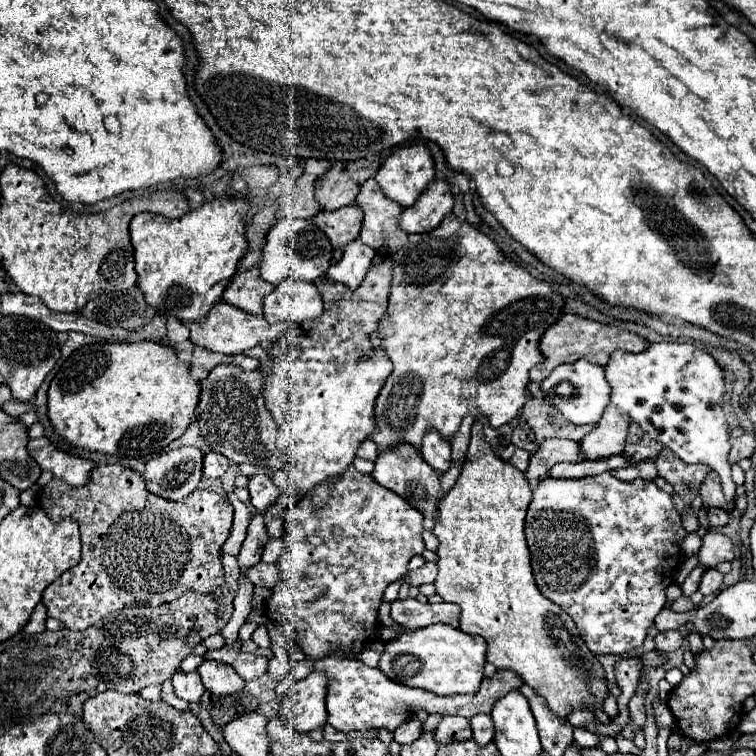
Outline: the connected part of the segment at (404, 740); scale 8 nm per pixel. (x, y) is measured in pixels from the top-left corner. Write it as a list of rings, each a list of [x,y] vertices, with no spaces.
[[[409,717],[407,721],[403,721],[403,725],[399,725],[399,729],[395,729],[393,739],[401,745],[407,745],[413,743],[421,733],[423,733],[423,721],[419,721],[417,717]]]

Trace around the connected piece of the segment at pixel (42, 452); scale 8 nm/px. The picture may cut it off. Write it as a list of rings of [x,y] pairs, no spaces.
[[[45,437],[31,439],[27,449],[43,471],[53,471],[55,477],[63,479],[73,487],[87,485],[87,481],[91,481],[91,469],[97,467],[97,463],[91,459],[83,459],[57,449],[57,445],[53,445]]]

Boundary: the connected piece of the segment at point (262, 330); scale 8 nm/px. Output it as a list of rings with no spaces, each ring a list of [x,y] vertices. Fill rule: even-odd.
[[[217,301],[211,307],[211,313],[207,313],[207,317],[203,319],[203,323],[187,323],[189,331],[191,331],[191,341],[197,347],[215,351],[215,353],[223,353],[223,355],[237,355],[245,349],[251,349],[255,345],[259,345],[261,341],[275,341],[277,337],[281,337],[283,333],[289,331],[291,323],[289,321],[281,321],[281,323],[267,323],[267,319],[263,315],[249,315],[247,311],[241,311],[235,305],[229,305],[225,301]]]

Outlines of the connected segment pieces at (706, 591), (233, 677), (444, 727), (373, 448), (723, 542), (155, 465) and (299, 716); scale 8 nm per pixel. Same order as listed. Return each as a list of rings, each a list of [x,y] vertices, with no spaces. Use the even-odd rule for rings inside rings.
[[[709,569],[703,575],[703,581],[699,585],[699,591],[703,595],[715,595],[715,593],[721,591],[721,587],[723,587],[723,575],[719,571],[715,571],[715,569]]]
[[[205,661],[199,669],[201,681],[205,685],[205,689],[209,693],[215,695],[231,695],[231,693],[239,693],[245,685],[245,681],[241,681],[241,677],[237,675],[235,669],[231,669],[225,663],[217,663],[217,661]]]
[[[443,717],[439,727],[435,729],[435,741],[439,745],[447,745],[449,741],[465,741],[471,739],[471,723],[463,717]]]
[[[367,439],[365,443],[361,443],[361,447],[357,449],[357,457],[367,459],[367,461],[375,461],[375,459],[377,459],[377,455],[379,455],[377,445],[375,445],[371,439]]]
[[[709,531],[703,537],[703,545],[699,549],[699,563],[707,565],[707,567],[715,567],[723,561],[733,561],[733,559],[735,559],[733,541],[727,535]]]
[[[181,447],[151,459],[145,465],[147,489],[169,501],[185,499],[203,477],[203,453],[197,447]]]
[[[311,671],[309,677],[297,681],[281,699],[281,711],[293,721],[301,733],[309,733],[327,721],[325,709],[327,677],[325,673]]]

